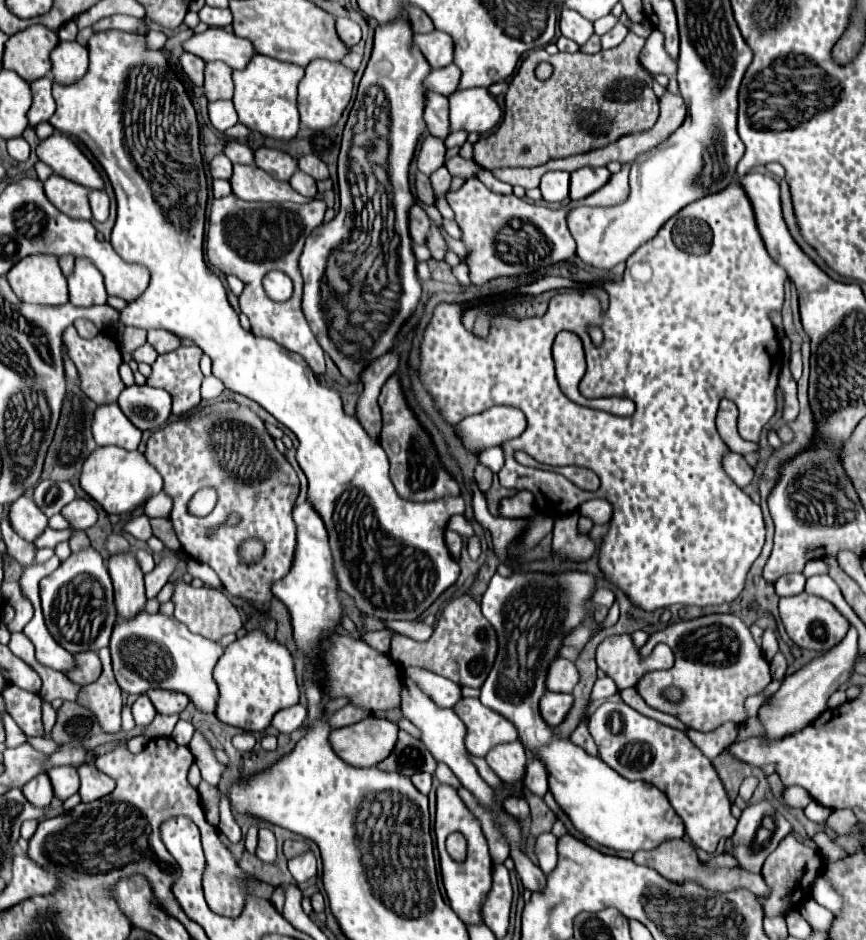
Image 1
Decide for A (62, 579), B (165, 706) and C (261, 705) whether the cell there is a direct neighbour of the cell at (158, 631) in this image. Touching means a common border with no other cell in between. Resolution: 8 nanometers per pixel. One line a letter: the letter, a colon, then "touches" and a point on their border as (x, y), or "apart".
A: touches (112, 632)
B: touches (171, 690)
C: touches (216, 681)

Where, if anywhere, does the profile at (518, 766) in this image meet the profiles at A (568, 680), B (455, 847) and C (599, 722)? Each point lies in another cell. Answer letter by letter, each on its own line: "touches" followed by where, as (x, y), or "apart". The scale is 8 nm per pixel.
A: apart
B: apart
C: apart

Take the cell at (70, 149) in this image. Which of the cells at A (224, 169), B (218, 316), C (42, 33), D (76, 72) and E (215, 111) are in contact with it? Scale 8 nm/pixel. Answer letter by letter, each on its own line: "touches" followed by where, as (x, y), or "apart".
A: apart
B: touches (66, 134)
C: apart
D: apart
E: apart

